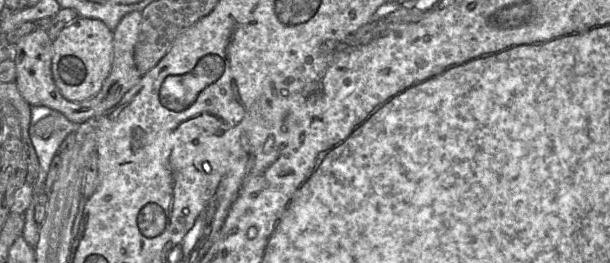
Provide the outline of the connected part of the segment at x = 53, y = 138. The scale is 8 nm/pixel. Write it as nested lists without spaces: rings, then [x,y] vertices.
[[[32,106],[30,139],[40,163],[40,172],[34,186],[34,195],[44,192],[44,182],[53,157],[60,145],[80,125],[70,121],[64,114],[47,106]]]

